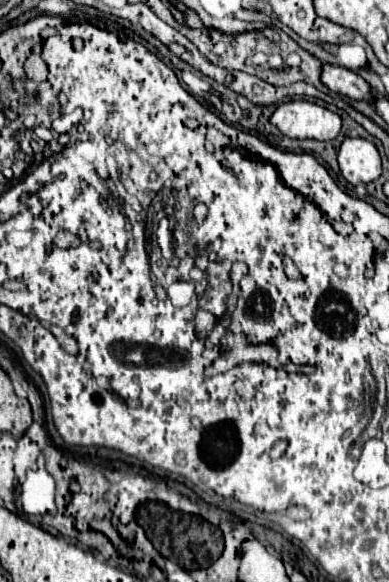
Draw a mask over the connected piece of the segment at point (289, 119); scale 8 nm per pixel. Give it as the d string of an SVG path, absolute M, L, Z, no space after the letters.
M289 101L279 105L271 115L271 123L291 139L329 141L341 131L339 115L311 101Z

